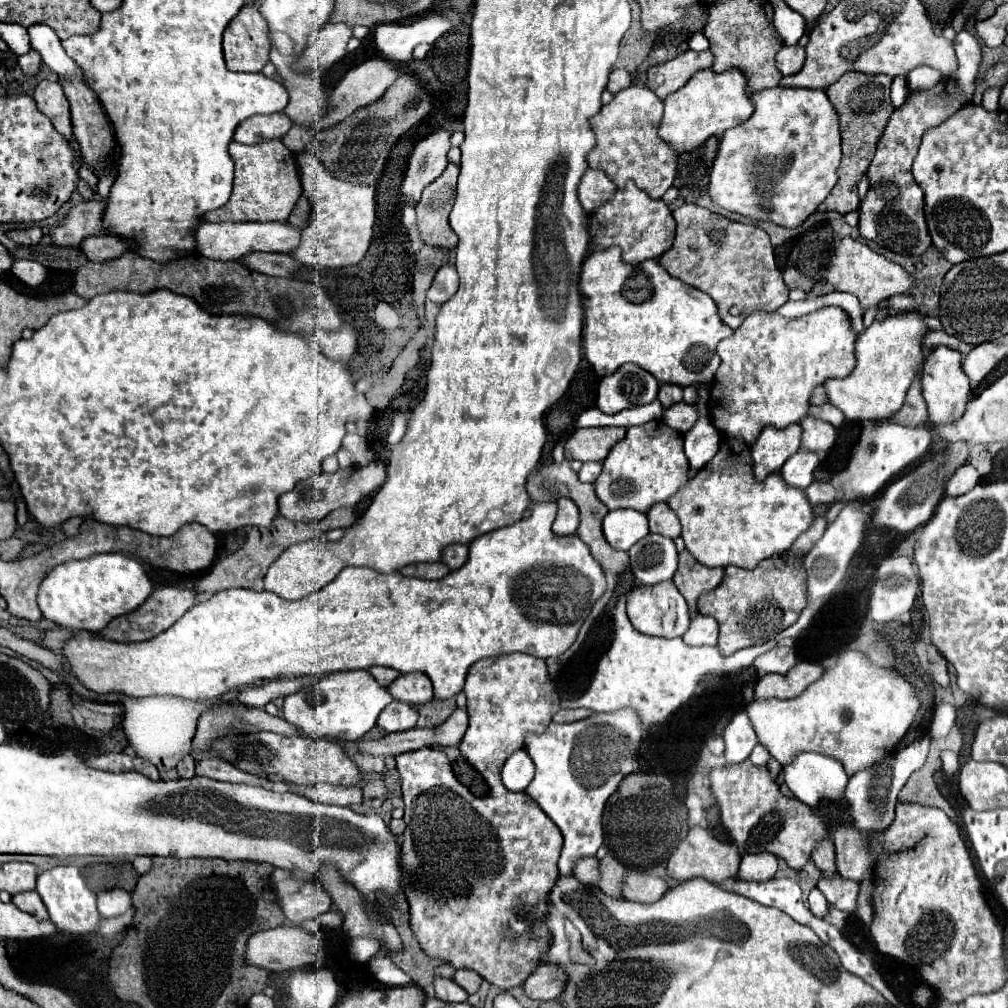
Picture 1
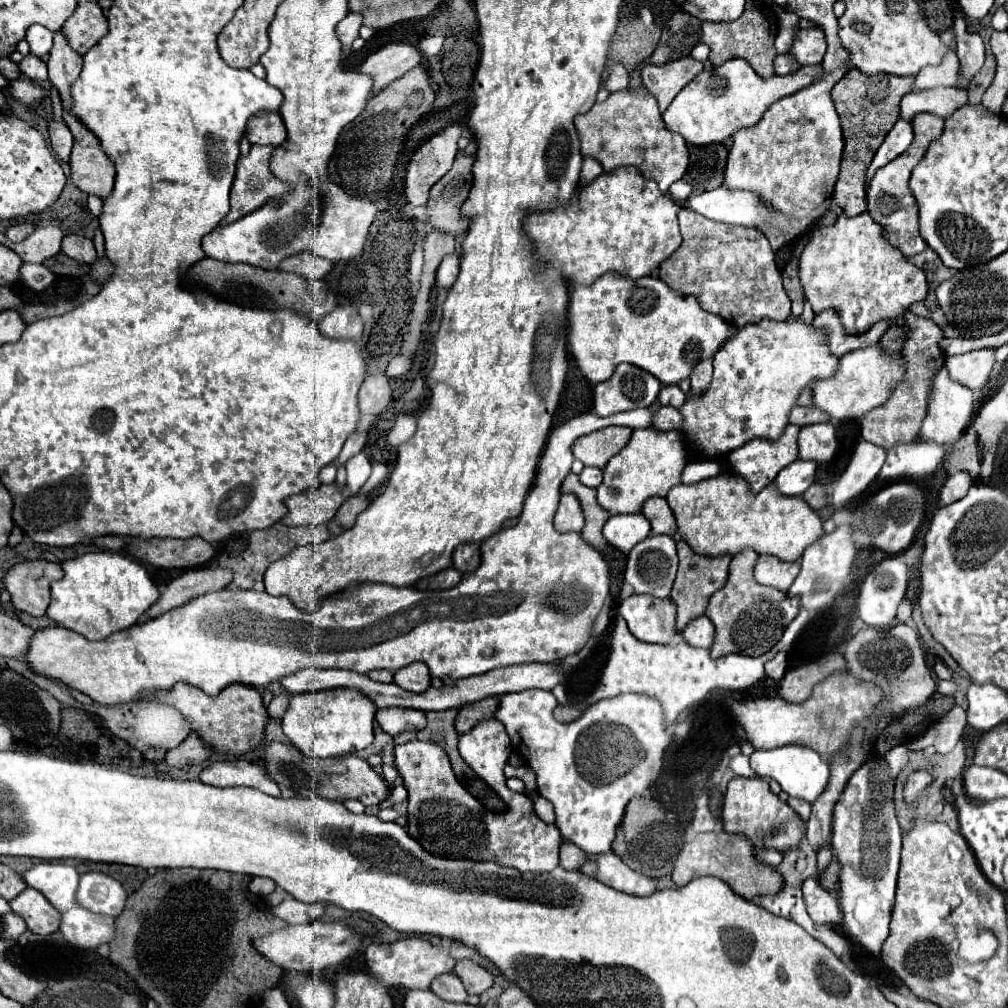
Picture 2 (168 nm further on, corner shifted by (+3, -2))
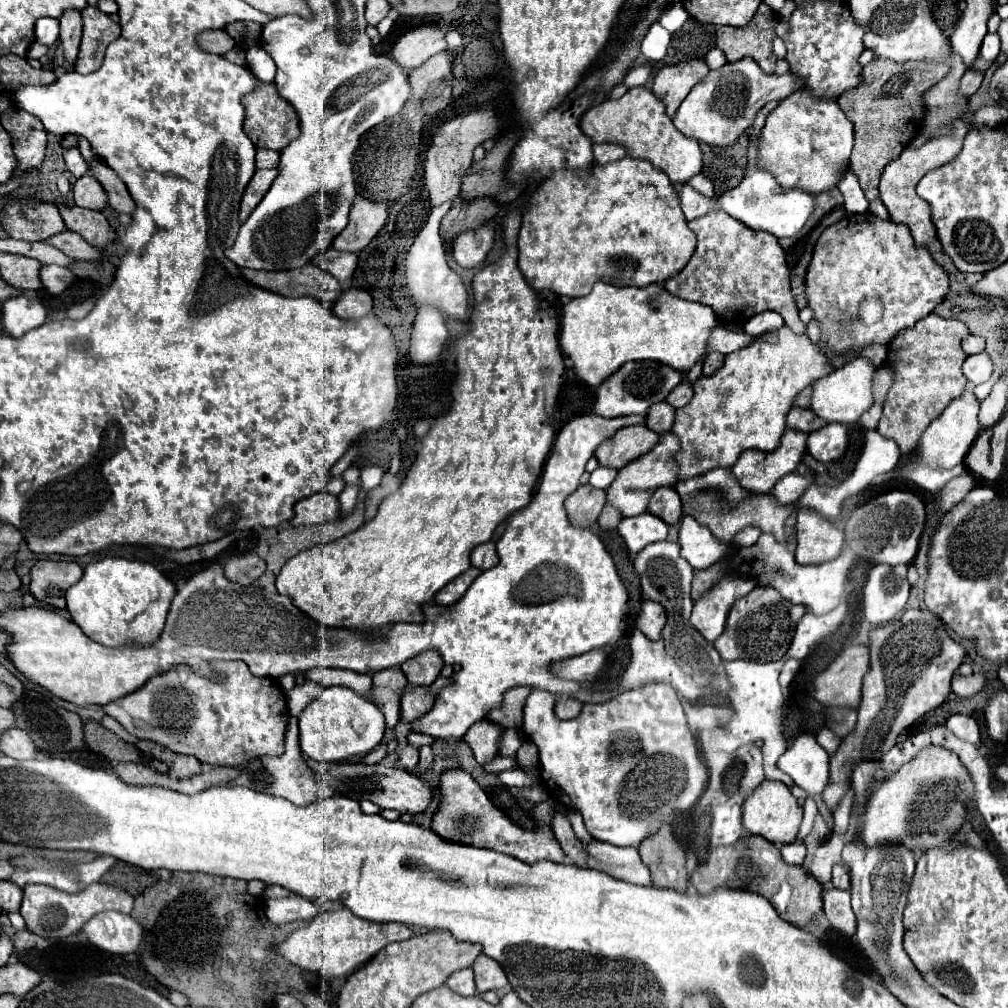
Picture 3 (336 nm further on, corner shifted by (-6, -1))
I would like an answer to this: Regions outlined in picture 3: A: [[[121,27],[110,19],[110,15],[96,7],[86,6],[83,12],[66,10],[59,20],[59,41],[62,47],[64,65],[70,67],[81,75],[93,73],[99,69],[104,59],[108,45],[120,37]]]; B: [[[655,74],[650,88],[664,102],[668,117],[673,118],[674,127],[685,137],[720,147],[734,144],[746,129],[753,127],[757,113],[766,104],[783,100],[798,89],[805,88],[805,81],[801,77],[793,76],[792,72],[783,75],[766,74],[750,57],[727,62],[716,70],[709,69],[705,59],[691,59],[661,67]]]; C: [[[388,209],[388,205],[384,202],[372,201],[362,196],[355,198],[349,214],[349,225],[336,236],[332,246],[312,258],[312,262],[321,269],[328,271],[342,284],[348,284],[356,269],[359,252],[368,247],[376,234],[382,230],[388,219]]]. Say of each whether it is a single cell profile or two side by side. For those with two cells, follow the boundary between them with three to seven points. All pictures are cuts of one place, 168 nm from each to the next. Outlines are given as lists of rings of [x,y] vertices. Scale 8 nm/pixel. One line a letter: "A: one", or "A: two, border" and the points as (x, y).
A: two, border (81, 12), (82, 34), (76, 60), (72, 67)
B: two, border (710, 69), (687, 93), (676, 109), (673, 118)
C: two, border (331, 246), (338, 250), (355, 252), (357, 254)

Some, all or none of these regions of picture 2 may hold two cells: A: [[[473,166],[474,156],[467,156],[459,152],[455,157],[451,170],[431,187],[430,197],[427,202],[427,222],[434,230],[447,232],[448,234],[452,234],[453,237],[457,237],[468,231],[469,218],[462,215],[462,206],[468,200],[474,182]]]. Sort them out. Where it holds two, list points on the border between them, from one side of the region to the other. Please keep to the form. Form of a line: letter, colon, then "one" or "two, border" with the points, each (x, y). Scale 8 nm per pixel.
A: one

